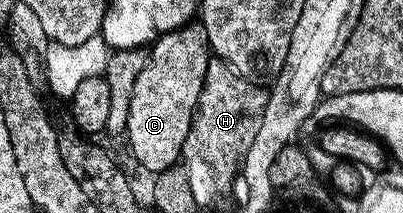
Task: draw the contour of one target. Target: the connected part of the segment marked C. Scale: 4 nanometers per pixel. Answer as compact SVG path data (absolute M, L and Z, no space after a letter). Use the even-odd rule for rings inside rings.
M191 22L159 36L149 49L144 70L136 78L136 87L132 90L132 106L128 110L125 139L130 139L130 152L134 160L149 174L157 174L175 167L182 156L182 147L190 140L190 123L194 121L194 111L198 108L200 90L204 86L204 74L212 59L208 30L201 22Z

